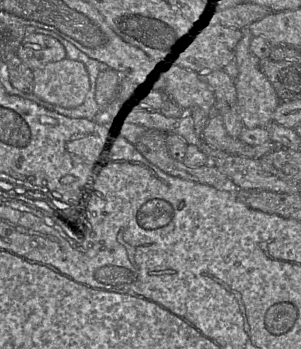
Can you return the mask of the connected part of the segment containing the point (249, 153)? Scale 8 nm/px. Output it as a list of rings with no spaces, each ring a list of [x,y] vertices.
[[[218,114],[209,116],[202,131],[202,139],[214,149],[254,159],[261,159],[276,147],[276,144],[272,141],[262,145],[250,146],[239,138],[231,137]]]

